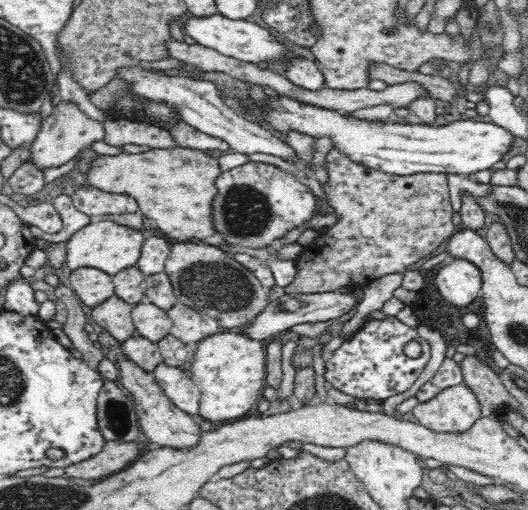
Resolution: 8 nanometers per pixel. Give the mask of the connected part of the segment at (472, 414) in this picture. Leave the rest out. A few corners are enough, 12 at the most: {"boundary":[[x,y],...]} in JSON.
{"boundary":[[464,383],[411,411],[437,433],[464,434],[482,416]]}

